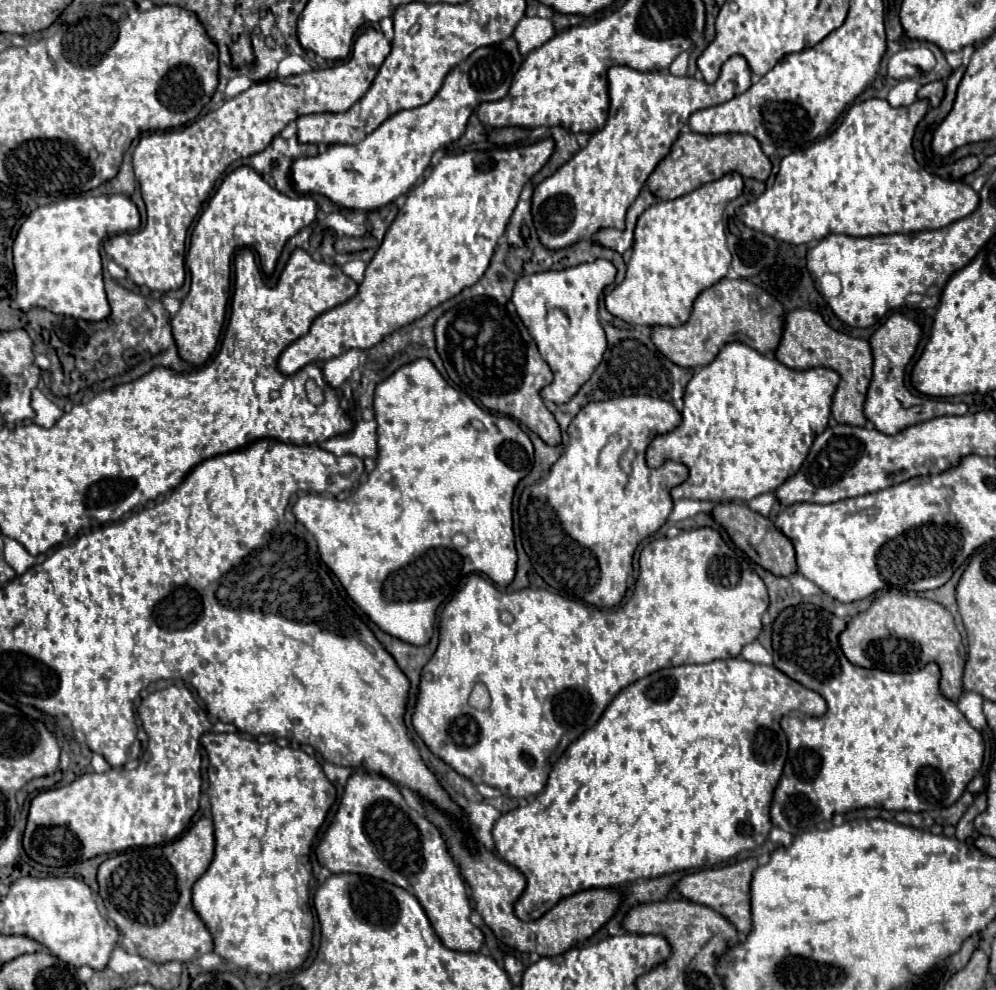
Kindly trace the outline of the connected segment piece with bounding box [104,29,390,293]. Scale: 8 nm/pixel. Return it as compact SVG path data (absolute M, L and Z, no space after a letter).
M368 29L362 33L356 43L354 43L354 53L350 61L337 64L327 69L312 68L306 73L278 73L270 81L260 81L254 83L248 91L236 95L234 99L228 99L224 103L223 97L217 101L216 111L210 113L202 119L183 126L182 129L171 129L155 131L143 135L140 143L134 149L132 161L134 161L134 173L136 179L140 181L142 189L142 199L148 209L148 223L140 231L135 231L132 235L127 233L114 235L104 243L104 251L128 271L128 277L138 285L138 287L148 287L150 291L158 293L168 293L176 291L184 283L184 249L186 249L186 235L188 227L192 225L194 217L198 215L202 203L210 197L216 181L220 175L224 175L226 167L232 165L238 159L246 159L250 155L256 155L264 151L272 139L290 123L296 121L300 115L310 115L310 113L344 113L348 111L372 85L382 61L390 53L390 41L376 29Z

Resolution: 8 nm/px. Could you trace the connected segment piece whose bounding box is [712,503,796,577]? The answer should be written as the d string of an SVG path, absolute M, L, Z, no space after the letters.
M720 503L714 507L712 517L728 531L734 545L742 549L760 567L778 577L790 577L796 573L796 557L792 555L792 541L782 531L778 531L768 517L754 513L746 503Z

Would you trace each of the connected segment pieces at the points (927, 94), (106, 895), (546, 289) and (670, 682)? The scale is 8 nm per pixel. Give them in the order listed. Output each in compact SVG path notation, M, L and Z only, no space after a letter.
M930 81L922 85L918 91L918 99L928 99L934 107L940 105L942 97L944 97L944 81Z
M200 817L186 833L184 837L160 845L160 847L134 847L126 849L110 859L106 859L98 869L98 885L100 885L100 897L104 899L104 905L108 909L108 919L116 923L120 931L120 945L124 951L140 955L144 959L150 959L154 963L166 963L166 961L194 961L204 953L210 953L214 949L212 935L200 915L192 907L190 891L194 881L208 869L212 857L214 857L214 825L212 819Z
M596 259L562 271L524 275L516 281L512 295L516 313L554 373L554 381L542 389L542 399L556 405L568 403L602 361L606 337L598 321L598 299L602 291L614 283L614 277L616 267L608 259Z
M740 657L712 661L706 665L680 665L680 667L660 669L660 671L628 685L626 689L622 689L614 697L614 701L606 707L600 721L590 731L580 735L578 741L574 741L564 751L564 755L556 761L544 791L540 795L536 795L526 807L508 811L508 813L500 815L500 819L494 823L492 837L494 837L496 851L498 851L500 859L504 859L512 867L516 867L526 877L526 889L514 905L516 915L522 921L536 921L546 911L550 911L562 897L568 897L582 889L616 887L616 885L632 883L642 877L654 879L654 877L660 877L666 873L702 867L702 865L706 865L708 857L712 857L716 861L726 861L740 851L750 851L750 849L760 847L772 829L772 821L770 821L772 795L780 781L780 775L782 775L782 769L786 763L786 753L788 753L786 751L786 735L780 729L780 719L782 719L782 715L796 711L796 709L802 713L810 713L810 715L824 715L826 701L822 695L796 683L794 679L784 675L780 669L776 669L772 665L750 663Z

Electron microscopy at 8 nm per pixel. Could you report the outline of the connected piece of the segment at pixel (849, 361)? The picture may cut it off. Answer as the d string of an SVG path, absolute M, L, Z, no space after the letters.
M798 309L786 315L782 341L776 349L776 359L786 367L798 371L806 367L820 367L820 365L834 369L840 375L840 385L832 397L832 417L838 423L860 425L860 427L866 425L864 399L872 379L872 349L866 339L856 339L840 331L834 331L826 321L822 321L820 313Z

